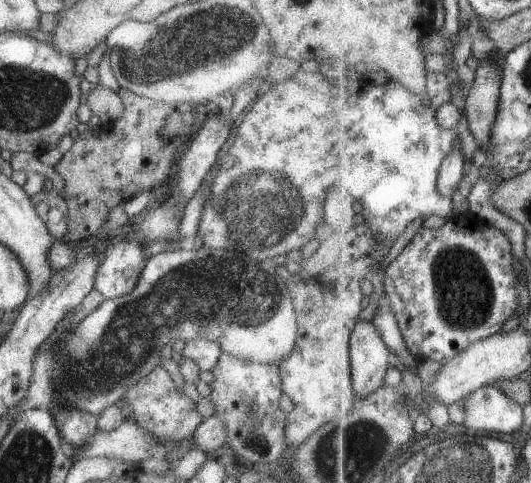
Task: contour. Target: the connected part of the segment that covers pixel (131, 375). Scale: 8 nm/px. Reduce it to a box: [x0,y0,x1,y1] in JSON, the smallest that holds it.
[25,245,296,416]

